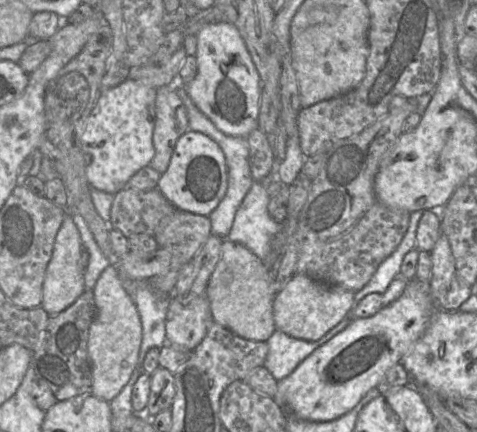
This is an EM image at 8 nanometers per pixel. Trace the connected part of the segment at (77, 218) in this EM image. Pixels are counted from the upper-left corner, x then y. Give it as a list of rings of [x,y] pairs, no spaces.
[[[79,213],[71,217],[79,230],[82,246],[89,253],[88,266],[84,271],[85,290],[93,291],[99,276],[111,265],[111,261],[101,252],[84,218]]]

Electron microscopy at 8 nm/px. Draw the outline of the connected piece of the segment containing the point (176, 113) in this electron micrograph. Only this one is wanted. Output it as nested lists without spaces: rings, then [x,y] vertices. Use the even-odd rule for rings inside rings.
[[[167,85],[158,88],[155,101],[155,125],[153,131],[155,155],[150,162],[150,166],[161,175],[168,169],[177,140],[188,130],[187,109],[176,92],[176,85]]]

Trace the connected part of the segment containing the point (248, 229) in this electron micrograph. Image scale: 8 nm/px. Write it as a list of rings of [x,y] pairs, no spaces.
[[[276,160],[273,163],[271,173],[260,181],[254,181],[251,188],[245,195],[240,207],[238,208],[231,230],[227,236],[230,241],[239,243],[247,247],[252,253],[260,258],[266,267],[270,267],[274,263],[272,253],[272,239],[282,229],[283,223],[278,223],[268,212],[268,186],[274,180],[277,180],[277,165]]]

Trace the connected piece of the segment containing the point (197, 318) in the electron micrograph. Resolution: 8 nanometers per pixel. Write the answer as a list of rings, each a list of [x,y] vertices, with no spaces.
[[[206,291],[187,305],[173,298],[166,314],[166,344],[180,350],[193,351],[213,322]]]

